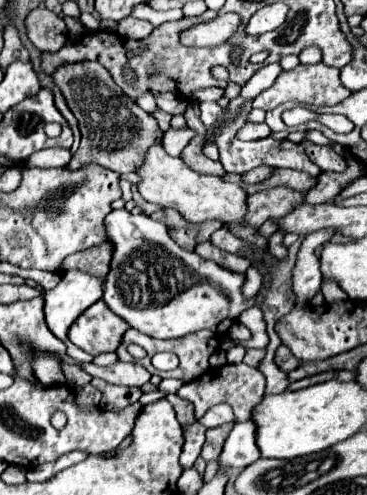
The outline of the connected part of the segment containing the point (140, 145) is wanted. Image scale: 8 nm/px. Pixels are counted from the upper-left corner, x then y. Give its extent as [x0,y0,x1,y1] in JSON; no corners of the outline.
[54,62,162,174]

